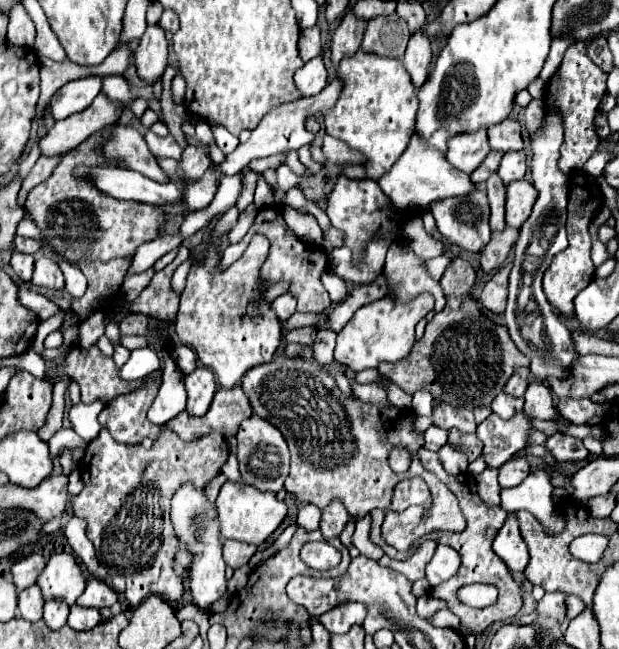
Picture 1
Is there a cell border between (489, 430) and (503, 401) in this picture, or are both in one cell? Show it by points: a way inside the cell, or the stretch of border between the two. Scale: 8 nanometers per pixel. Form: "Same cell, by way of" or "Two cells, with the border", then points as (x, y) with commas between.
Two cells, with the border (492, 413), (497, 414), (499, 418), (510, 420), (511, 418), (513, 418), (513, 416), (516, 416), (517, 414), (523, 412)

